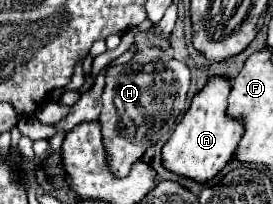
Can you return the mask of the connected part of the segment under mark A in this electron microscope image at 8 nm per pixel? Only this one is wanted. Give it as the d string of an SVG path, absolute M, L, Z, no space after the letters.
M211 77L201 93L193 97L193 103L181 123L175 127L171 139L165 143L161 161L163 167L175 175L207 183L219 175L219 171L233 159L233 153L243 137L243 123L227 117L227 95L231 83L223 77Z

